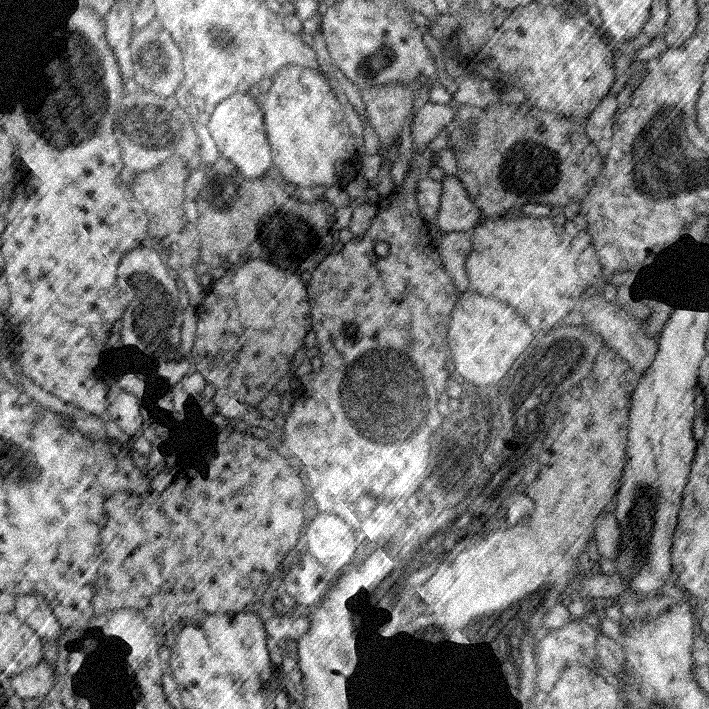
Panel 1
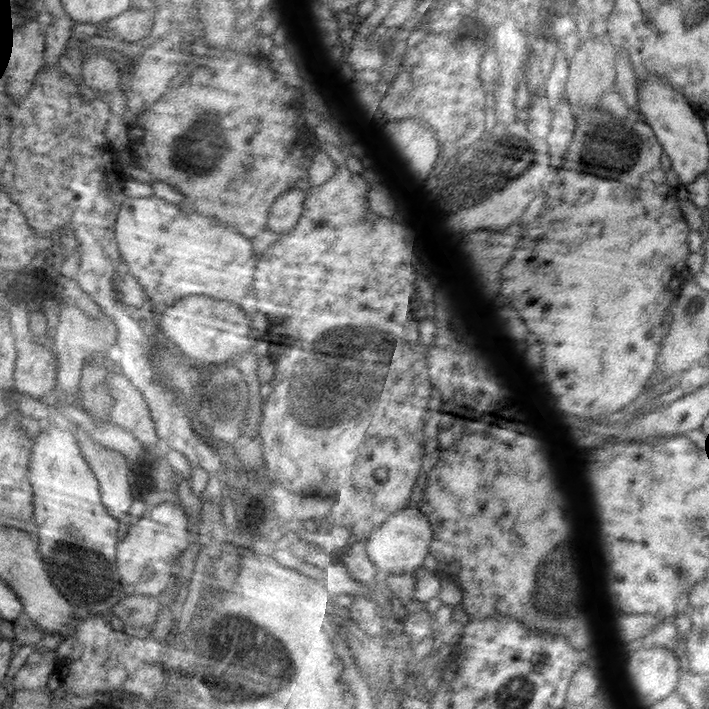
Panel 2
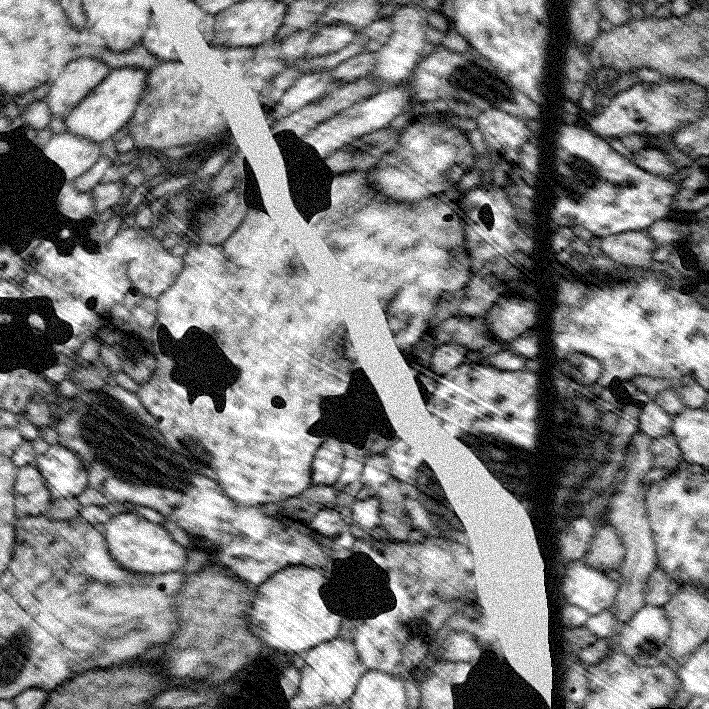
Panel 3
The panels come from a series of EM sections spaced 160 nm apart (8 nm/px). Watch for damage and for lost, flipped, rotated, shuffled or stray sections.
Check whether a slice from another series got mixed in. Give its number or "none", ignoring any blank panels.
3

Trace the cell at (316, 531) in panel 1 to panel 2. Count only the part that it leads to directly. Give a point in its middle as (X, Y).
(398, 546)

